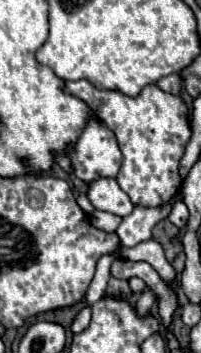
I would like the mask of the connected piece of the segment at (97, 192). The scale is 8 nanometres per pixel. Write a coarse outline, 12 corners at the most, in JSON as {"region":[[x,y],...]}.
{"region":[[113,177],[87,183],[87,197],[99,211],[125,217],[131,199]]}

